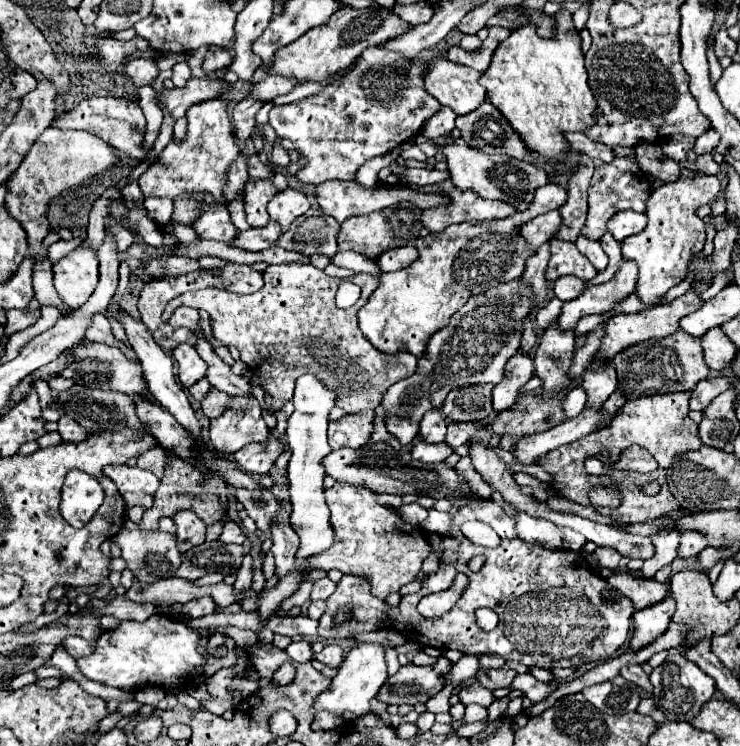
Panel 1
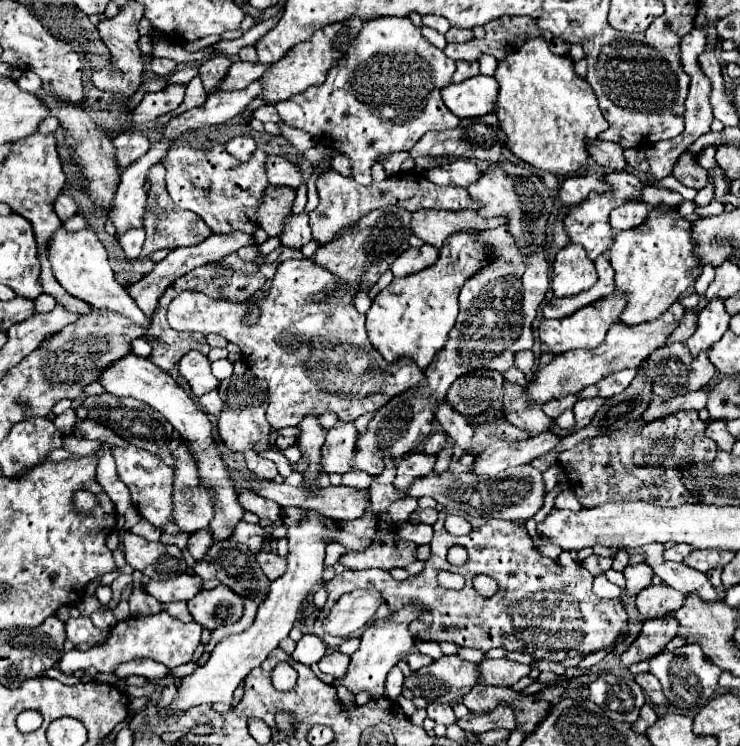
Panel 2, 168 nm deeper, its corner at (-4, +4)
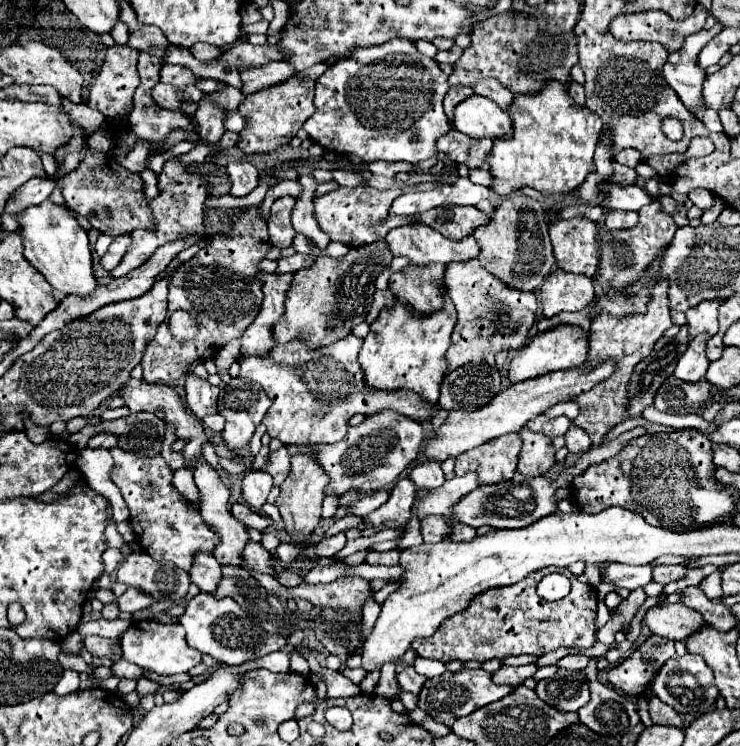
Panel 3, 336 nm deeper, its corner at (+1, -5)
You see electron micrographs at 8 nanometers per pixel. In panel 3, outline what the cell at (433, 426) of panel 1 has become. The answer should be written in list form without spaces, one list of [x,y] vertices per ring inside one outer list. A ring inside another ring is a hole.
[[[423,461],[411,469],[409,479],[417,485],[417,489],[421,489],[421,487],[435,489],[435,487],[441,487],[441,483],[445,481],[445,475],[441,471],[439,461]]]

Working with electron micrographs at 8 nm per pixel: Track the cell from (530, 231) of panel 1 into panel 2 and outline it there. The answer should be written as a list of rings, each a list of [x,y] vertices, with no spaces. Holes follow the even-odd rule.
[[[506,226],[484,232],[478,242],[486,248],[488,264],[462,286],[458,322],[452,328],[446,346],[424,370],[424,384],[414,392],[408,390],[392,398],[374,414],[366,434],[358,434],[358,448],[352,460],[352,470],[378,476],[384,470],[386,456],[400,458],[418,450],[418,446],[424,444],[432,432],[434,406],[440,398],[446,396],[456,378],[476,368],[494,368],[498,372],[506,372],[510,366],[514,366],[514,354],[518,350],[530,350],[534,346],[532,322],[538,314],[546,290],[550,288],[548,262],[544,252],[538,250],[538,254],[530,258],[520,256],[520,250],[516,248],[514,238],[508,234]]]

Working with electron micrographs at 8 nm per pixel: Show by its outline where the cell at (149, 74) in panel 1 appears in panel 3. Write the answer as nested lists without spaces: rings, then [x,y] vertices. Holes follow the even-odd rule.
[[[163,65],[161,67],[161,83],[169,83],[169,85],[193,85],[195,83],[195,75],[181,65]]]

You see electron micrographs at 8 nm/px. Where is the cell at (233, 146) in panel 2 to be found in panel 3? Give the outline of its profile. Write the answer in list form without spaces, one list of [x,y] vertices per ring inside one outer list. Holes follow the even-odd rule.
[[[231,159],[227,163],[227,173],[231,175],[233,181],[233,189],[231,189],[233,197],[249,195],[257,187],[259,171],[247,159]]]

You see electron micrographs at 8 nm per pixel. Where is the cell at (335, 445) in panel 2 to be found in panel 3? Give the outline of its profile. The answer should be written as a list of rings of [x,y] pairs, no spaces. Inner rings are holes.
[[[313,451],[297,453],[291,457],[291,471],[281,485],[281,495],[277,497],[275,505],[279,507],[281,517],[285,519],[285,527],[293,535],[293,539],[303,541],[317,527],[317,521],[321,519],[321,503],[325,497],[325,487],[329,481],[331,481],[329,475],[323,471]]]

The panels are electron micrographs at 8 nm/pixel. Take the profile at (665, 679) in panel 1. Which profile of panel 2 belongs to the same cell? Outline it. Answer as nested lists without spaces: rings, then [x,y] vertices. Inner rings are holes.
[[[684,644],[682,648],[676,650],[664,650],[662,654],[650,658],[650,672],[660,680],[664,694],[668,698],[668,710],[678,712],[678,714],[688,714],[694,716],[714,694],[718,686],[718,678],[722,670],[714,666],[710,660],[706,660],[702,648],[698,644]]]

